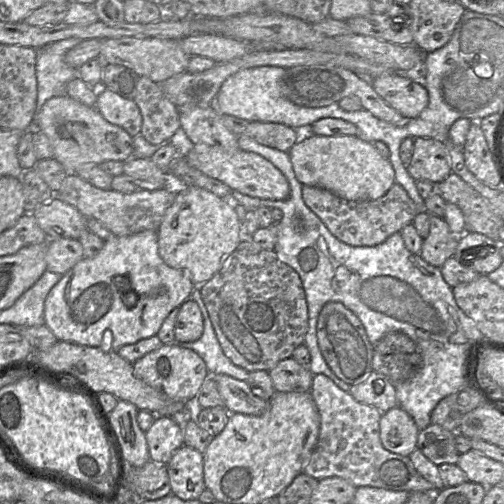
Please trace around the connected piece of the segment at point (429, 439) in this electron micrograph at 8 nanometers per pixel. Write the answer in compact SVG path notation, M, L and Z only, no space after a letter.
M438 424L420 430L417 448L434 464L457 464L460 453L456 449L455 433Z

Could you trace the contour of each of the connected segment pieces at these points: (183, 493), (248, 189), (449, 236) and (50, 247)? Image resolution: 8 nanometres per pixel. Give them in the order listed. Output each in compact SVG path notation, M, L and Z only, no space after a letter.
M181 446L167 463L171 493L182 500L197 500L206 489L203 454L189 446Z
M195 144L186 155L186 160L192 167L229 186L232 191L270 200L285 200L290 195L290 186L285 175L269 160L257 153L240 148L236 151L228 151L217 146Z
M430 215L429 235L423 239L420 256L427 263L440 268L447 259L454 257L459 236L450 230L443 218Z
M71 238L48 239L45 261L47 270L64 275L84 258L79 240Z

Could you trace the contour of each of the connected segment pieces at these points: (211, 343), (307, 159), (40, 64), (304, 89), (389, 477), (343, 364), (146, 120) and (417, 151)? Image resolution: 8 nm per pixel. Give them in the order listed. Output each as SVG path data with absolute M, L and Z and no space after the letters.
M202 297L195 301L204 318L204 331L198 340L184 343L182 345L194 350L205 361L210 375L226 374L236 379L247 381L250 372L235 365L224 354L205 303L202 301Z
M313 135L310 137L305 137L303 139L300 139L300 136L299 136L298 142L296 142L289 150L289 158L292 163L295 176L302 185L326 189L332 192L333 194L337 195L338 197L343 198L344 200L347 200L347 201L377 200L380 197L384 196L395 183L395 171L389 159L382 157L381 154L374 147L373 143L363 141L362 139L358 138L356 135L346 135L346 136Z
M68 38L37 49L37 103L35 113L41 110L47 100L67 95L66 86L70 80L78 75L79 69L69 66L65 62L65 55L81 41L80 38Z
M300 65L286 69L286 75L281 81L281 95L296 105L309 108L329 106L345 97L356 96L361 100L363 109L385 122L404 126L410 120L393 109L376 93L372 80L365 81L354 72L333 65Z
M324 374L314 375L310 393L320 417L317 443L303 472L317 480L340 477L355 487L370 486L394 491L436 494L434 485L415 469L409 456L386 450L380 439L382 412L356 401Z
M328 302L321 309L317 320L317 341L329 368L347 384L360 384L374 371L374 348L365 328L359 318L341 302Z
M141 76L137 82L136 95L133 99L142 115L141 135L154 145L168 143L176 131L182 128L177 106L165 96L160 84Z
M414 138L413 155L407 169L415 181L426 180L434 184L444 181L452 173L446 143L436 138Z

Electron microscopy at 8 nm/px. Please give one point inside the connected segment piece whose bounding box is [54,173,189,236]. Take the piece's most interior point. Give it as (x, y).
(123, 214)

